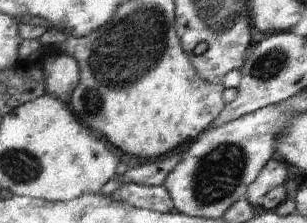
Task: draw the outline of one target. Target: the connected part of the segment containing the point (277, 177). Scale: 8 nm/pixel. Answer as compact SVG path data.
M275 156L268 161L268 164L261 170L261 173L255 180L248 186L245 194L245 199L252 205L257 206L260 200L265 196L272 188L281 186L287 180L289 164L285 163Z

